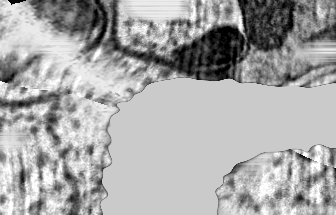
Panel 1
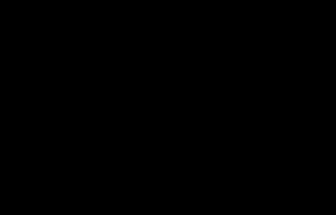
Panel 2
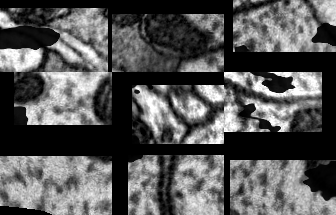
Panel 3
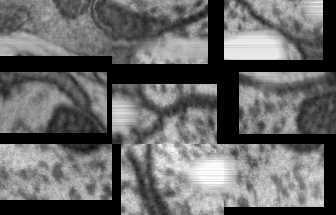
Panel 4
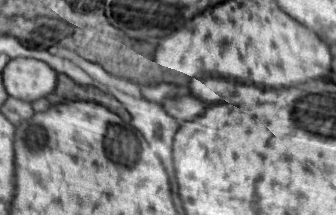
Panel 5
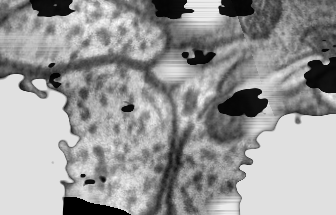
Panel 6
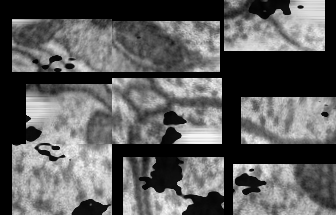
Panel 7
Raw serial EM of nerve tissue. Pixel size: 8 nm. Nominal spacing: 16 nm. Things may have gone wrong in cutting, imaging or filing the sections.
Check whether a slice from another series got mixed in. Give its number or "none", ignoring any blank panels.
none

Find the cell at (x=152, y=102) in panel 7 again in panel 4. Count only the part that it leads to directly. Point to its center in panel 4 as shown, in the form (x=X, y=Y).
(x=143, y=119)

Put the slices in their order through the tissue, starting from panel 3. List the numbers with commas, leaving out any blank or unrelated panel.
3, 1, 5, 6, 4, 7

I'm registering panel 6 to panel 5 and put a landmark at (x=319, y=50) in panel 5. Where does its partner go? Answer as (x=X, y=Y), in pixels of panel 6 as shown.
(x=3, y=31)

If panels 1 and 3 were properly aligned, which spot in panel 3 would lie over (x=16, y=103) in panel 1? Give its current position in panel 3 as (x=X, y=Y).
(x=275, y=99)

